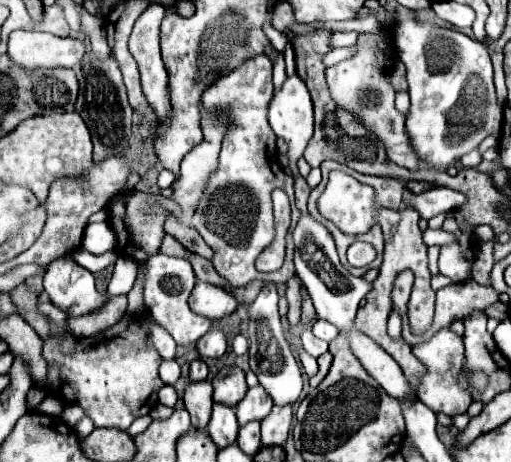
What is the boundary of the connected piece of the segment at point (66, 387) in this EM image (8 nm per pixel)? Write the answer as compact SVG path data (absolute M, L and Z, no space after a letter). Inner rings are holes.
M125 315L113 327L91 337L75 337L71 331L55 333L49 341L45 341L43 357L47 359L47 371L49 371L47 383L51 375L51 393L55 393L55 397L59 393L63 399L83 407L85 415L93 419L95 427L117 427L117 429L123 427L125 431L139 415L143 415L141 407L143 403L147 403L149 397L151 397L151 409L157 405L157 391L163 387L157 369L163 359L155 351L151 339L147 339L147 323L143 323L143 315ZM67 339L73 339L73 351L63 353L63 341Z

